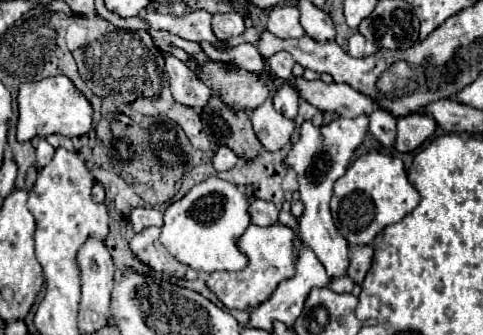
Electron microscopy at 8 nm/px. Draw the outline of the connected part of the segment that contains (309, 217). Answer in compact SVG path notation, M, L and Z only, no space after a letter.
M359 115L353 119L335 117L333 121L329 121L329 125L323 125L323 127L315 127L311 121L305 121L301 125L299 141L293 143L291 151L285 157L285 167L297 173L299 201L305 205L303 215L297 219L295 241L303 243L317 255L317 259L325 267L331 281L345 277L347 265L349 265L349 245L337 231L329 211L329 201L333 197L333 183L347 171L351 157L355 149L363 143L367 131L369 131L367 115Z

